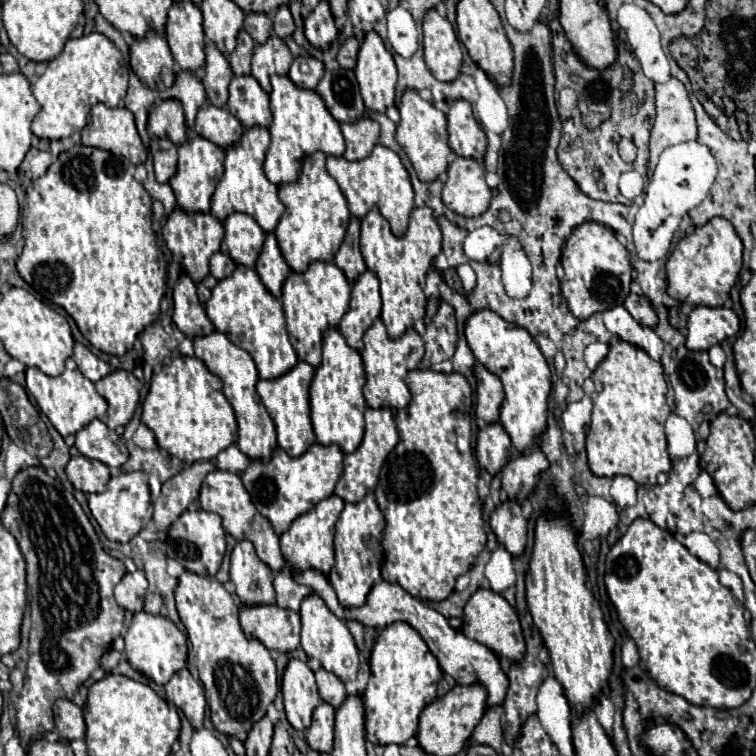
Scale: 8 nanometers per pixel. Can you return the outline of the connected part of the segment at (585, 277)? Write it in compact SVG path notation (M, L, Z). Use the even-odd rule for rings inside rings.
M585 222L573 230L563 248L563 270L561 292L575 318L587 320L597 312L605 312L613 306L621 306L629 294L633 280L633 268L629 262L627 248L615 238L613 230L595 222Z

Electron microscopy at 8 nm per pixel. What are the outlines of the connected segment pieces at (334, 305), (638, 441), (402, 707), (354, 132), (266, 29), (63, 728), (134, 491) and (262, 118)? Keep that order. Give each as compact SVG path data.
M315 260L305 272L291 272L281 290L281 302L287 318L287 332L299 360L319 366L321 362L321 332L337 328L341 316L349 310L351 282L333 262Z
M613 340L609 346L607 358L593 372L593 382L597 382L591 400L593 400L593 416L587 434L587 458L589 468L595 476L629 476L641 486L655 486L659 474L671 470L671 458L667 456L667 440L663 424L671 414L671 406L667 404L667 380L663 374L661 362L651 360L643 350L631 346L623 340Z
M407 622L385 626L371 650L371 676L363 694L365 704L365 736L373 744L405 744L417 734L421 710L437 698L437 682L441 668L427 644Z
M369 116L355 120L355 124L341 124L341 132L347 144L343 158L347 160L361 160L369 156L379 140L379 124Z
M249 12L245 16L245 30L251 34L255 42L265 42L271 36L271 28L273 28L273 22L263 12Z
M59 698L53 704L53 714L55 714L55 728L59 730L61 740L75 740L85 736L83 710L75 702Z
M123 472L107 482L107 490L101 494L89 494L89 508L97 524L101 526L101 532L107 536L107 540L115 542L129 542L133 536L139 534L143 528L143 516L147 514L151 500L149 500L149 484L147 476L143 472Z
M233 76L229 84L229 112L243 126L269 126L269 94L253 76Z

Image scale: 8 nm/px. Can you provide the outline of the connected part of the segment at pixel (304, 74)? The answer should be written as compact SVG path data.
M297 56L289 68L291 80L295 80L295 84L299 84L301 88L315 88L323 72L323 62L313 56Z

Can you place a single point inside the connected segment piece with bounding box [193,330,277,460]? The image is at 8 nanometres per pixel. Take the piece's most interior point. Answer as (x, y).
(234, 366)

